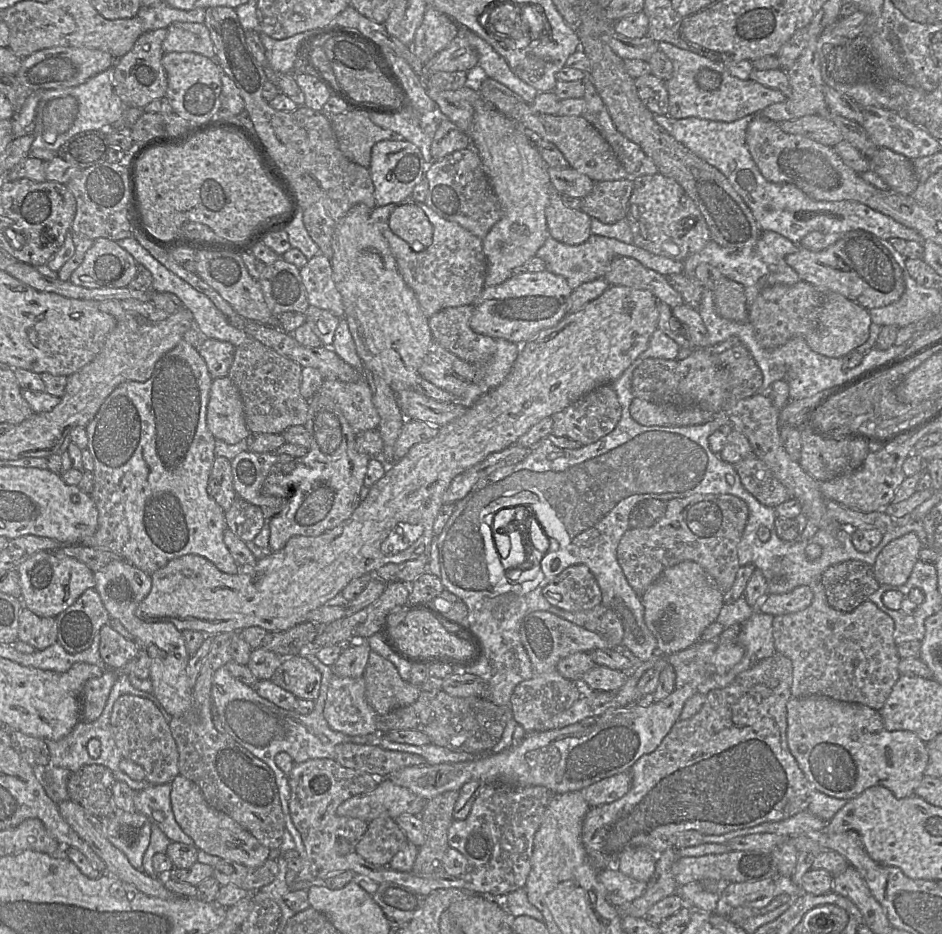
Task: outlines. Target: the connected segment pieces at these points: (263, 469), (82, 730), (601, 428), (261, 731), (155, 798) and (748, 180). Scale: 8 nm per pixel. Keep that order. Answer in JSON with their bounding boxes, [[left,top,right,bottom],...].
[[231,452,287,521],[45,671,173,772],[551,383,622,445],[212,649,483,886],[135,784,194,845],[653,110,923,244]]

